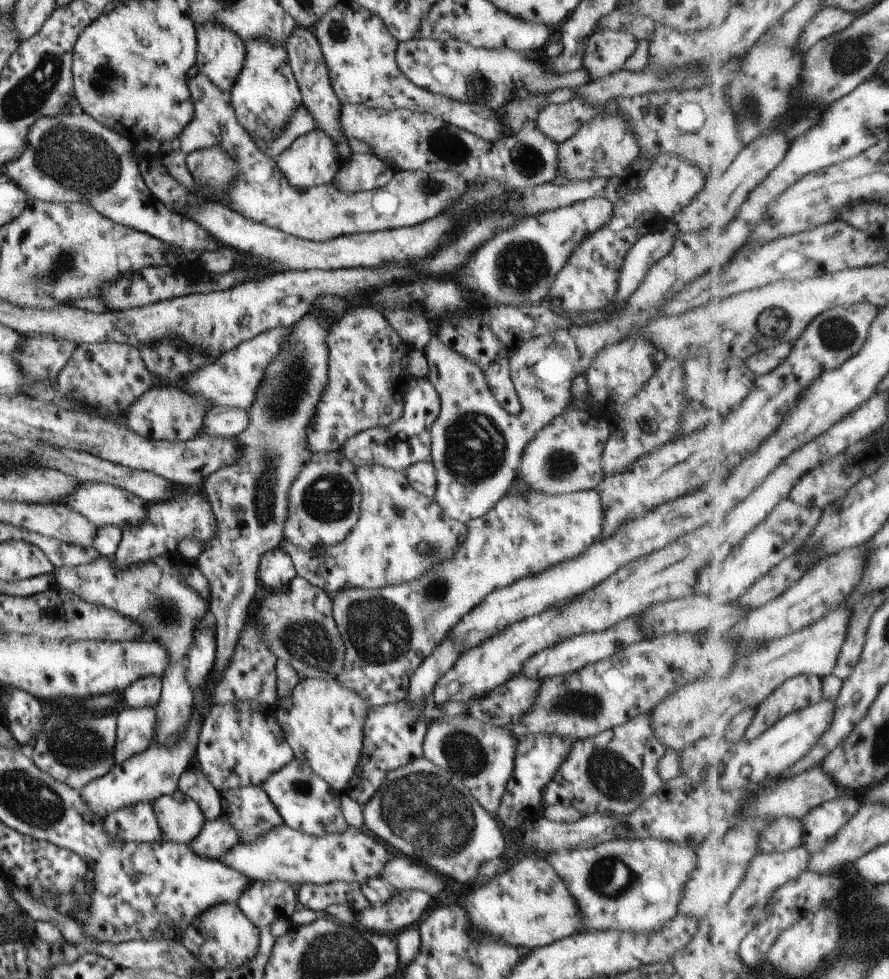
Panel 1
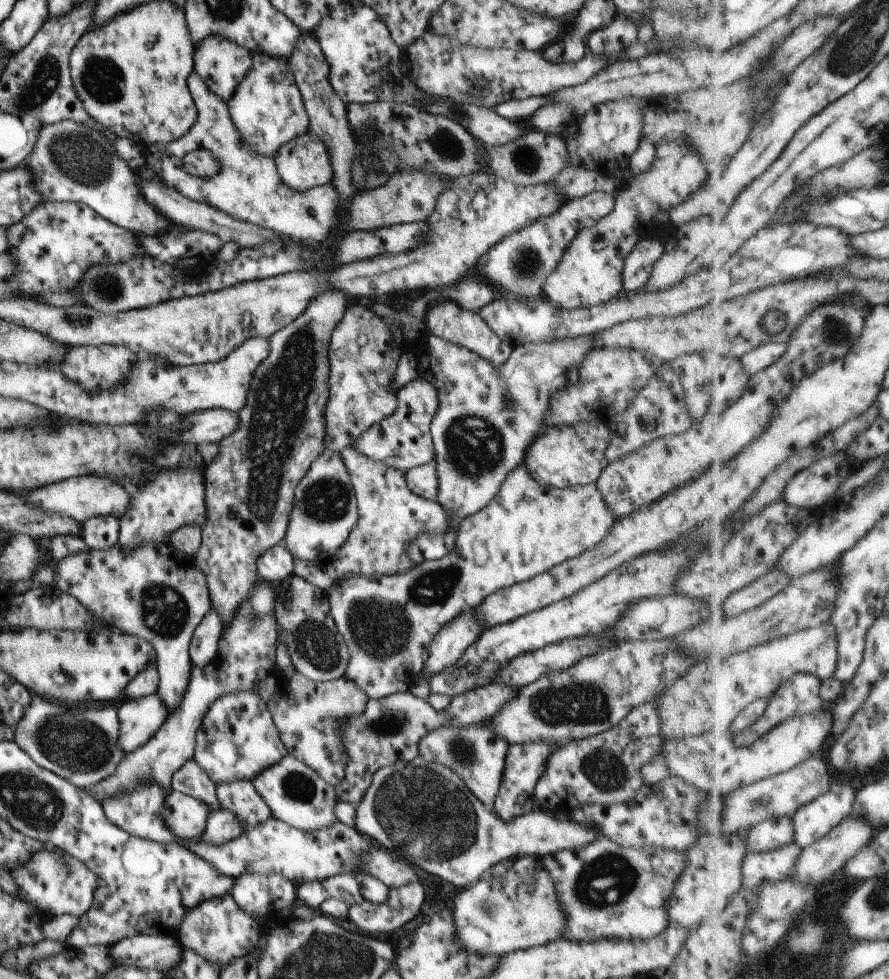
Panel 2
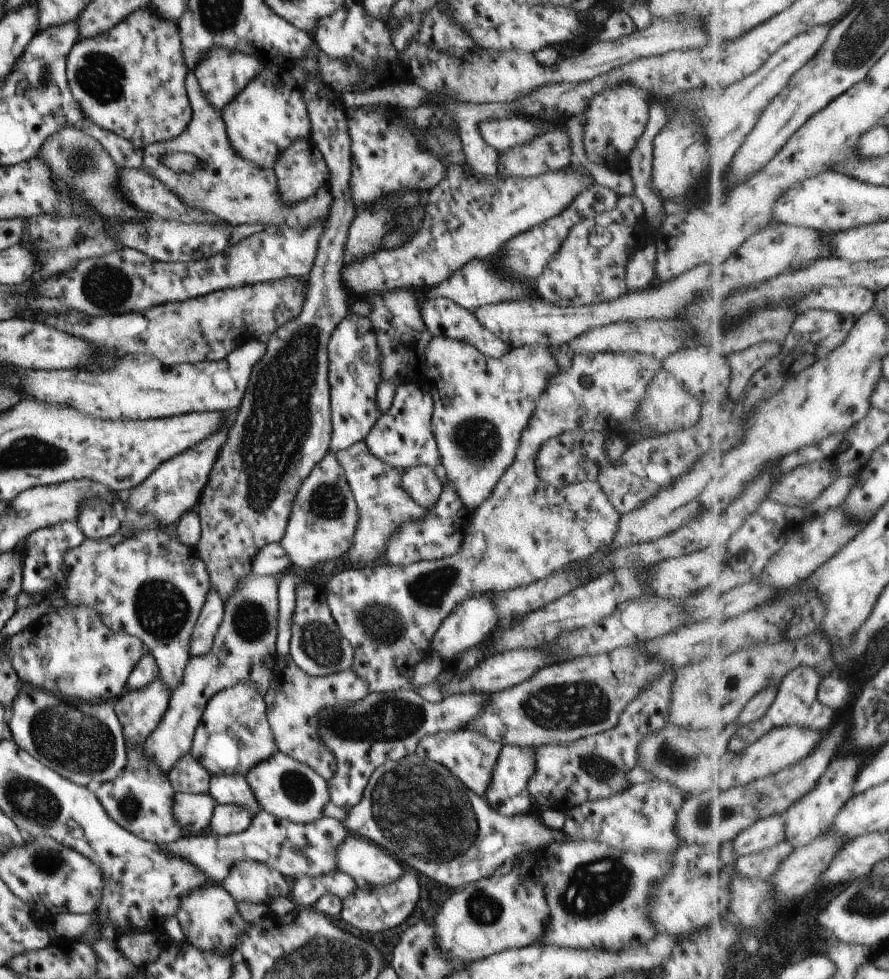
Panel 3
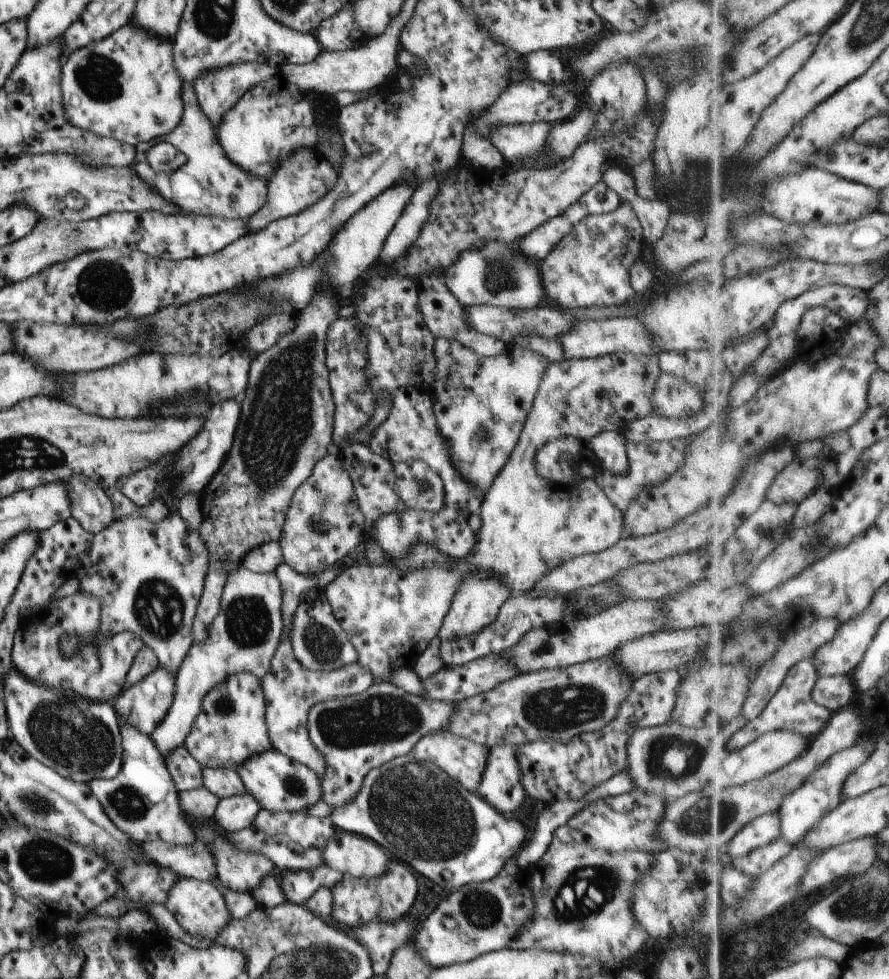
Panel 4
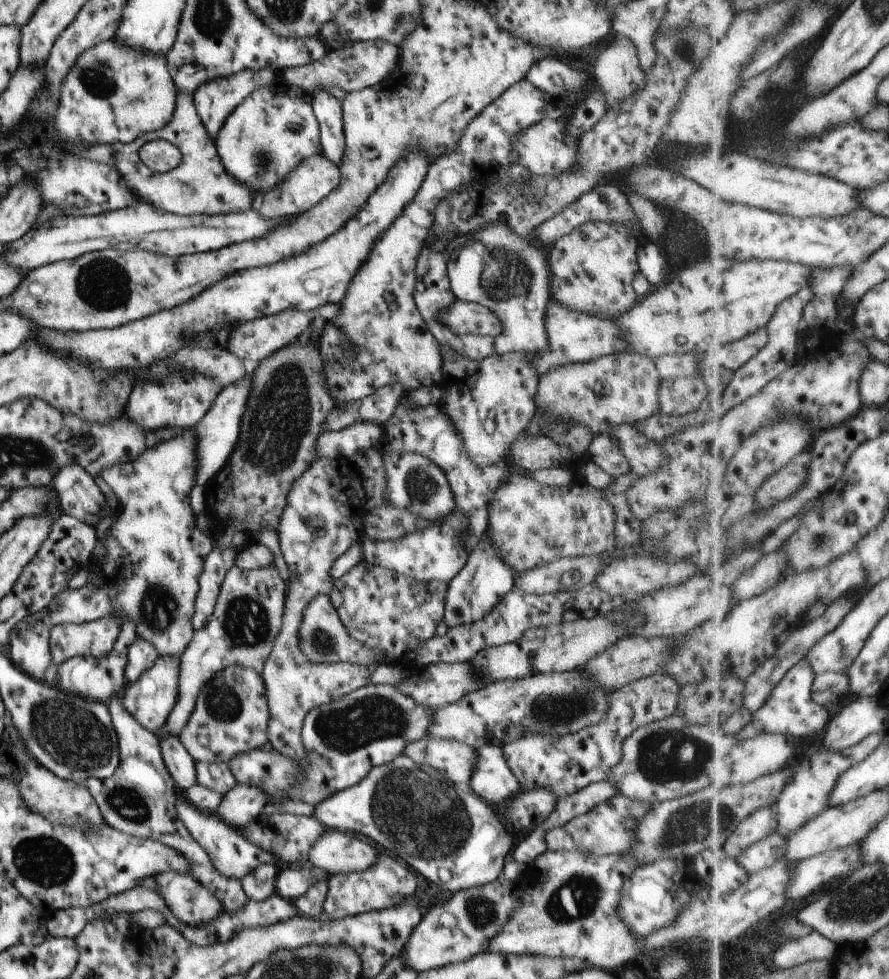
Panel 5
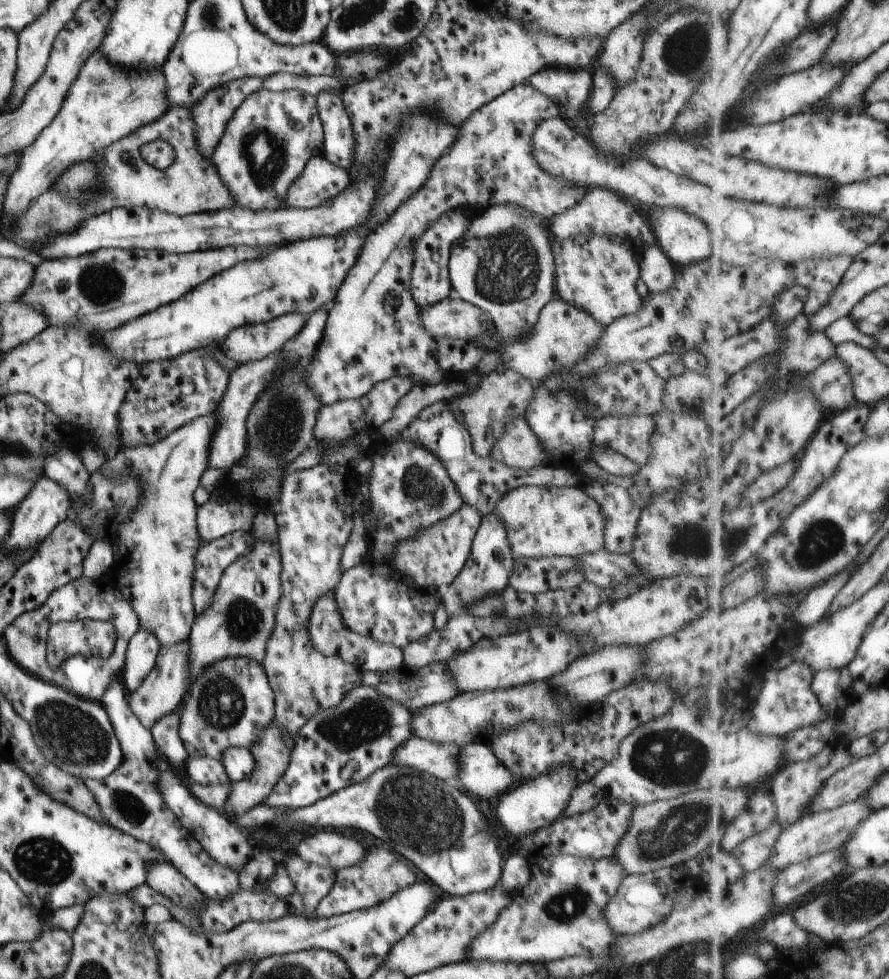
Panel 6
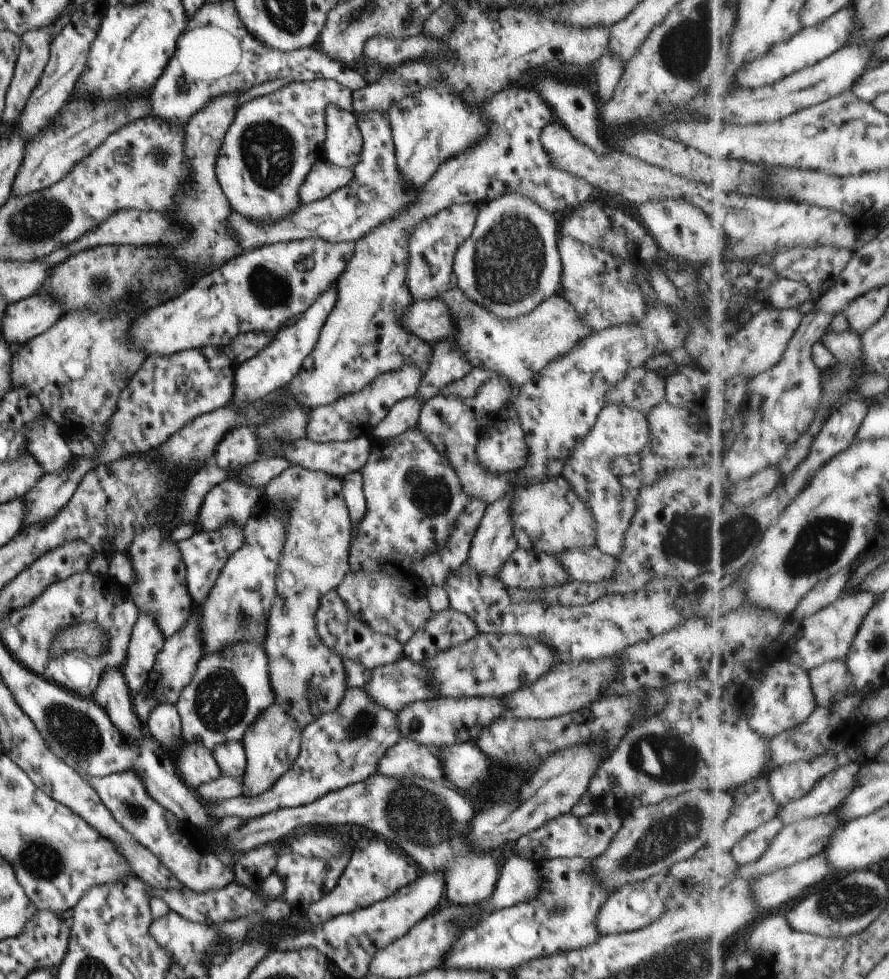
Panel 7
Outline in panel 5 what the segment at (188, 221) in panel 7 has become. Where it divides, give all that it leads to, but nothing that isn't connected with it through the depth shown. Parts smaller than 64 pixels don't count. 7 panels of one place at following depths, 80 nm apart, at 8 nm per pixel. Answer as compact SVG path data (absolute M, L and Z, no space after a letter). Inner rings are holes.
M241 70L239 74L233 74L233 76L227 76L227 78L213 78L213 80L201 84L201 86L193 92L192 100L193 106L195 106L195 112L197 112L199 120L201 120L201 124L203 128L205 128L205 132L207 132L207 136L209 136L211 140L215 140L215 136L222 128L227 116L229 116L249 94L252 94L253 90L257 90L257 88L263 86L269 86L277 76L278 74L269 70Z

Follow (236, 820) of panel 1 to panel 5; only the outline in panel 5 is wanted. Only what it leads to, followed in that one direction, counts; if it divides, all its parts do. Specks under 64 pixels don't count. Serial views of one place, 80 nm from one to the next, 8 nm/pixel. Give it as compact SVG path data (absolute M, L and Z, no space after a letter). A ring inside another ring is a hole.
M195 762L195 783L223 796L236 784L227 764L221 762Z

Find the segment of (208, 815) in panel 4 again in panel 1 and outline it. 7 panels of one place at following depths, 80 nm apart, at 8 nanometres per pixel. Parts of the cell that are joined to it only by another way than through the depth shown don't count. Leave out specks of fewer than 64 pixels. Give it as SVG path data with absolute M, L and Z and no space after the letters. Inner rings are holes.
M179 790L157 798L151 803L151 808L164 842L189 845L205 822L199 806Z

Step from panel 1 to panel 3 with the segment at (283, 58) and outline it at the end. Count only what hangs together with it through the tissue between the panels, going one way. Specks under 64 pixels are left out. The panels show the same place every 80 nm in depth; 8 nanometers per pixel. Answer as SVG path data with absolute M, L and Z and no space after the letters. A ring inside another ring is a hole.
M263 59L263 72L257 74L220 112L225 126L227 142L233 154L247 160L249 164L271 169L279 154L291 142L310 138L310 123L302 91L293 82L288 68L279 68Z

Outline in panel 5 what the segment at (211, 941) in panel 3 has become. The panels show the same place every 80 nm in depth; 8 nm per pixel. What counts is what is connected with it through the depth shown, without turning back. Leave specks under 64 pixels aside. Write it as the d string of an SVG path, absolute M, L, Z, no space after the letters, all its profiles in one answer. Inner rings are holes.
M165 870L153 875L155 891L163 898L165 910L171 910L181 922L189 926L203 926L221 914L217 898L199 886L189 874Z

